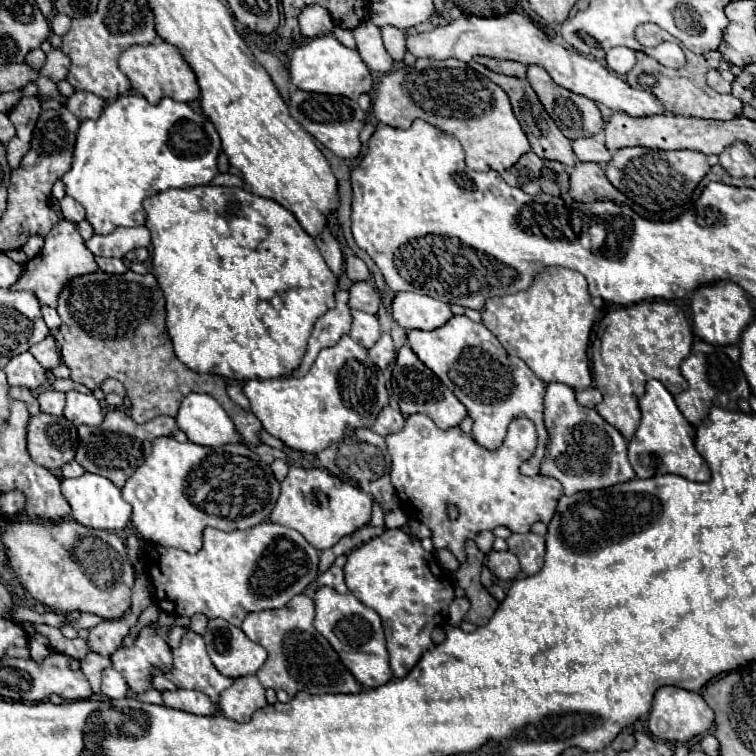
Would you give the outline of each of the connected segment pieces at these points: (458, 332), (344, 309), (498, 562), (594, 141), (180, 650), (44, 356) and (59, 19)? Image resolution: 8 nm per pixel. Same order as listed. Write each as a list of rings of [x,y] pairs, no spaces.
[[[455,315],[439,329],[433,331],[409,331],[407,345],[419,357],[423,365],[427,365],[467,407],[469,417],[473,419],[471,437],[485,449],[497,451],[507,435],[507,427],[515,417],[533,419],[539,445],[533,459],[521,465],[523,475],[537,475],[541,459],[545,455],[547,443],[547,427],[545,427],[545,383],[521,361],[519,357],[511,357],[497,337],[483,325],[475,323],[465,315]]]
[[[339,289],[335,293],[335,309],[327,311],[325,315],[321,315],[315,323],[315,333],[311,333],[309,337],[309,347],[307,353],[303,357],[301,367],[293,373],[293,375],[305,375],[305,371],[309,371],[309,367],[313,365],[313,359],[317,357],[317,353],[325,347],[333,347],[345,333],[349,333],[353,317],[351,317],[351,309],[349,309],[349,291]]]
[[[491,551],[487,555],[487,567],[499,581],[511,581],[519,575],[519,559],[511,551]]]
[[[597,137],[575,139],[573,153],[579,157],[579,161],[595,161],[595,163],[609,163],[611,161],[611,151]]]
[[[187,631],[181,645],[171,651],[173,667],[165,671],[165,677],[181,689],[195,689],[205,693],[213,705],[219,705],[221,693],[233,683],[233,679],[223,677],[211,663],[205,641],[201,635]]]
[[[49,335],[45,341],[33,345],[29,349],[33,353],[33,357],[45,367],[45,369],[53,369],[57,365],[61,365],[61,353],[59,353],[59,347],[55,345],[55,339]]]
[[[57,13],[57,15],[53,17],[53,21],[51,21],[51,29],[53,29],[53,33],[63,35],[65,31],[69,31],[69,23],[71,23],[71,19],[69,19],[67,15]]]

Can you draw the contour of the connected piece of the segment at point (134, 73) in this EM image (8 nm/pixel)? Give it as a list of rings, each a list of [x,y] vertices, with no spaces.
[[[157,39],[149,45],[131,45],[129,49],[125,49],[119,55],[119,69],[129,77],[133,89],[139,91],[149,103],[159,103],[165,95],[185,103],[199,97],[199,83],[191,65],[175,45],[163,39]]]

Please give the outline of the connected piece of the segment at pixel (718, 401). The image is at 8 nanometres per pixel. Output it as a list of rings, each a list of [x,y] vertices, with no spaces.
[[[695,341],[691,355],[687,359],[683,359],[683,363],[681,363],[681,373],[687,379],[689,389],[683,391],[681,395],[677,395],[675,403],[691,425],[699,425],[707,417],[709,405],[717,405],[717,407],[725,407],[725,409],[733,411],[733,409],[737,409],[739,399],[747,399],[751,395],[749,383],[739,365],[739,347],[737,345],[721,347],[721,345],[711,345],[705,341]]]

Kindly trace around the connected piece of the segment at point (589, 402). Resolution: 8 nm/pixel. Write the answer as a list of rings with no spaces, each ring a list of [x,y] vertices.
[[[589,387],[589,389],[579,389],[579,391],[575,391],[575,395],[577,395],[577,401],[583,405],[583,407],[595,407],[595,405],[599,405],[601,403],[601,393],[599,393],[599,389],[595,389],[595,387]]]

